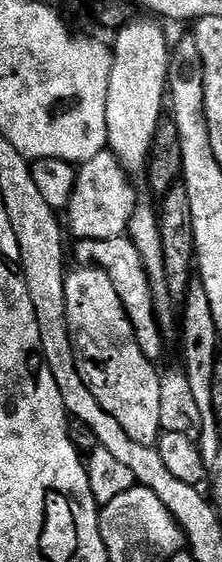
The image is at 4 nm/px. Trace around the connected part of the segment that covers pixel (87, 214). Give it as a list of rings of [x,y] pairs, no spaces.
[[[111,150],[99,152],[94,154],[94,158],[83,161],[76,173],[76,191],[66,209],[67,231],[71,235],[73,232],[77,241],[125,235],[138,203],[136,188],[131,179],[133,177],[120,165],[120,159]]]

